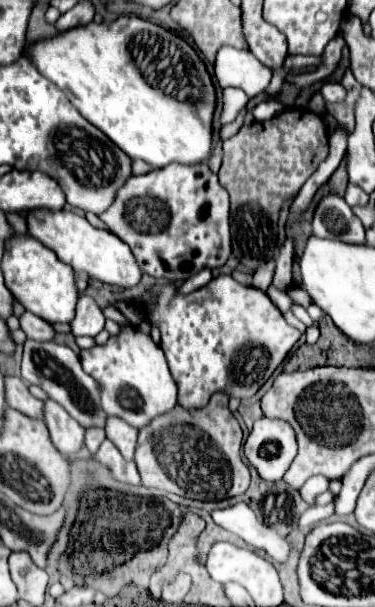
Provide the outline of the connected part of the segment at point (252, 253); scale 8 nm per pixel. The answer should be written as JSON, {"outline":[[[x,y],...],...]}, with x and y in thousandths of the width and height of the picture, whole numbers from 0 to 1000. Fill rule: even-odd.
{"outline":[[[760,178],[744,191],[648,208],[595,234],[584,300],[616,323],[621,422],[664,445],[685,445],[739,418],[744,353],[755,333],[781,329],[845,273],[877,257],[877,227],[856,191],[819,178]]]}

